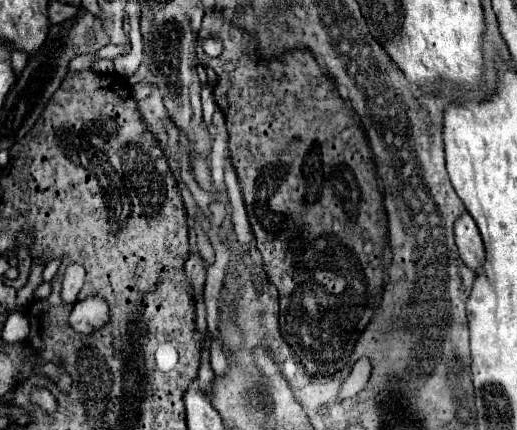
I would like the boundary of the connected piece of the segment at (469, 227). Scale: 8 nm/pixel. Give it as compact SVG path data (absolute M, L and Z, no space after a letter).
M463 212L457 218L455 224L455 244L459 248L459 256L461 260L475 272L481 268L485 250L483 250L483 240L479 234L479 228L475 224L475 220L471 218L469 212Z

